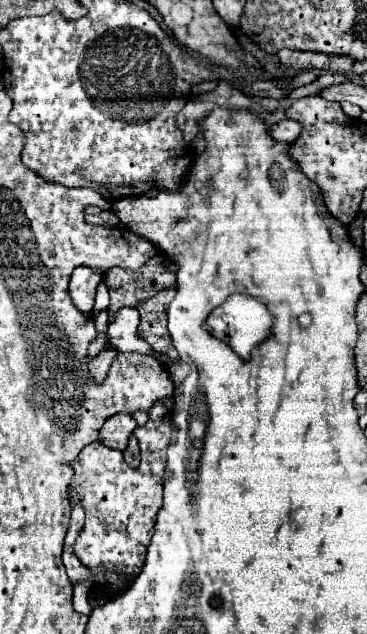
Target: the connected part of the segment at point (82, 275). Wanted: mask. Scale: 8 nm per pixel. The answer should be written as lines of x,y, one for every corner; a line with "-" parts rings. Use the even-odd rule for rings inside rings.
78,266
72,272
70,278
70,296
76,304
76,308
84,314
92,312
94,306
94,294
98,284
102,282
102,274
98,274
98,270
90,270
88,266

